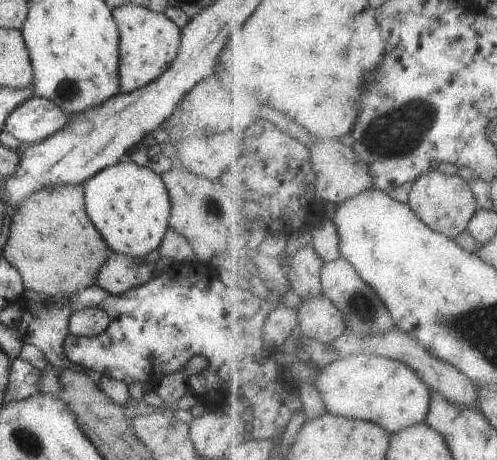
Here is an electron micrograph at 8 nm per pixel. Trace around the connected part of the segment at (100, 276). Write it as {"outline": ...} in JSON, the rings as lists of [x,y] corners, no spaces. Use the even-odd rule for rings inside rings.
{"outline":[[[113,252],[98,270],[95,284],[110,294],[120,296],[130,288],[150,282],[156,275],[155,268],[155,264],[146,259]]]}

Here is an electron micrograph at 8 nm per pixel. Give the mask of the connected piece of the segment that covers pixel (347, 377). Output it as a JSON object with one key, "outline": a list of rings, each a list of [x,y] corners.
{"outline":[[[377,354],[350,355],[322,369],[316,385],[330,413],[375,422],[396,433],[427,422],[432,408],[433,389],[410,366]]]}

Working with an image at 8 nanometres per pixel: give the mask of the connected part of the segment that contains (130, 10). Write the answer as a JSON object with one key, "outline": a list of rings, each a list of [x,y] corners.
{"outline":[[[125,4],[111,11],[119,28],[120,93],[134,92],[150,84],[170,68],[170,63],[176,58],[180,48],[181,30],[162,12],[154,12],[135,4]]]}

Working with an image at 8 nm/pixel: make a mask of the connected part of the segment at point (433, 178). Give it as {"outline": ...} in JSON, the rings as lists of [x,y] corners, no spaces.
{"outline":[[[441,169],[428,172],[413,184],[409,203],[418,216],[436,232],[442,232],[453,238],[458,238],[460,234],[469,230],[472,219],[480,209],[478,197],[470,182],[458,174],[445,174]]]}

